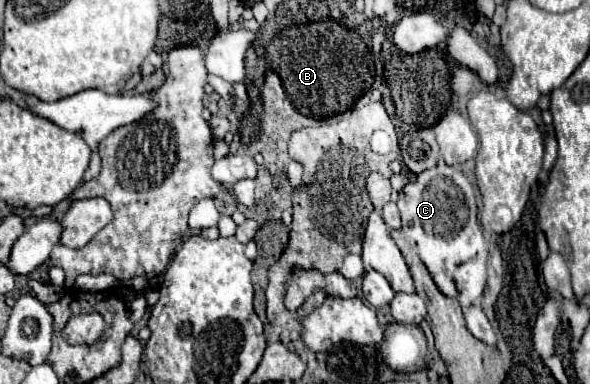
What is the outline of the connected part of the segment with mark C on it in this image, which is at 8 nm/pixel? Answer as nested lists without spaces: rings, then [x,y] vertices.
[[[444,163],[422,171],[416,181],[402,187],[398,209],[402,215],[402,233],[418,251],[436,287],[444,295],[458,299],[462,307],[476,303],[486,285],[488,241],[478,225],[474,189],[464,173]]]

